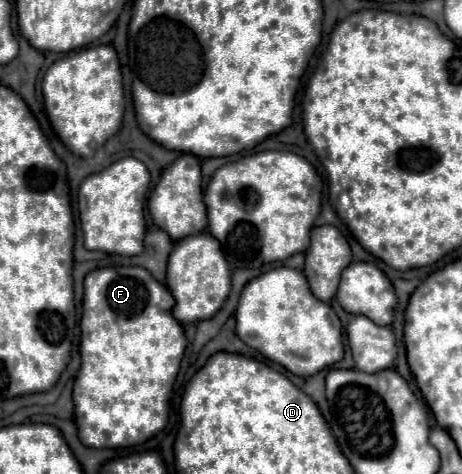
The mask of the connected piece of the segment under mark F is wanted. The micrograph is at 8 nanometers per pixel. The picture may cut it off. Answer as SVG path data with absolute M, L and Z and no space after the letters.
M109 266L93 270L85 276L83 286L81 368L73 386L79 440L93 448L127 448L143 444L167 424L169 392L187 346L181 324L171 316L175 300L169 290L149 274L149 270L137 266Z

